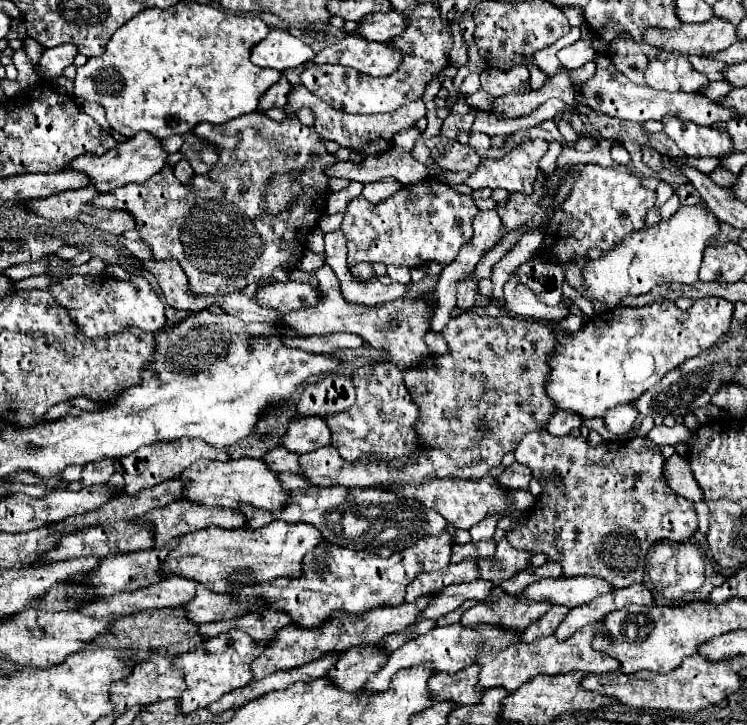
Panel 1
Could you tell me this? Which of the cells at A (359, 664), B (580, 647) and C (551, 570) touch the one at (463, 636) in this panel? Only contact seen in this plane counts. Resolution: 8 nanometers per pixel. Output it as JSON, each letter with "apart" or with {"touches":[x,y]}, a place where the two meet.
{"A":{"touches":[374,673]},"B":{"touches":[495,650]},"C":"apart"}

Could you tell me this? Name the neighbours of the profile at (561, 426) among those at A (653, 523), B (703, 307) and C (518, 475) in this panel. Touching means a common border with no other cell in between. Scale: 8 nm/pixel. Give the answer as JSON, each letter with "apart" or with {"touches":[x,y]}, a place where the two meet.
{"A":{"touches":[555,435]},"B":{"touches":[570,412]},"C":"apart"}

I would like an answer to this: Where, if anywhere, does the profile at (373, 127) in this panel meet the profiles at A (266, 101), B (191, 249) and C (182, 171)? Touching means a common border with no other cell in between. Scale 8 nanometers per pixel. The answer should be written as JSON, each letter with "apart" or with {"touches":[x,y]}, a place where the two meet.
{"A":{"touches":[290,89]},"B":{"touches":[318,133]},"C":"apart"}

